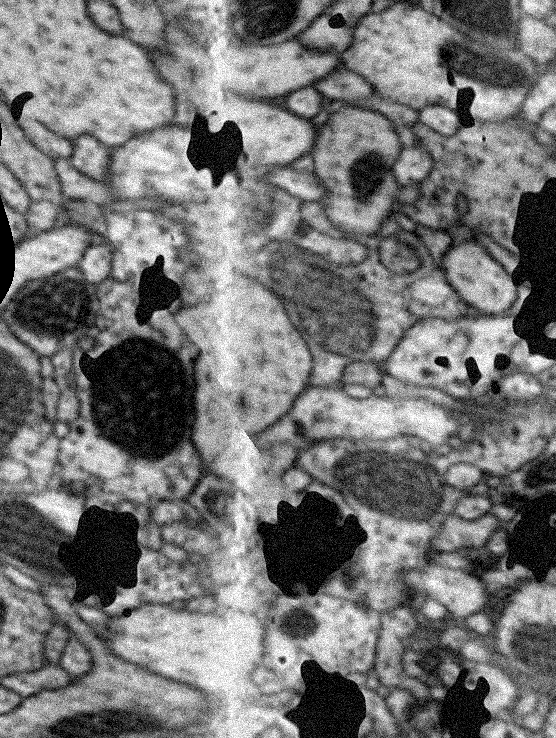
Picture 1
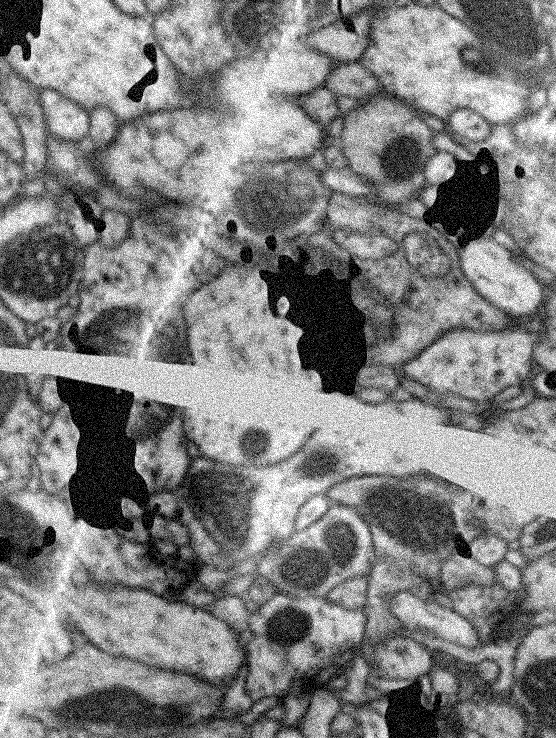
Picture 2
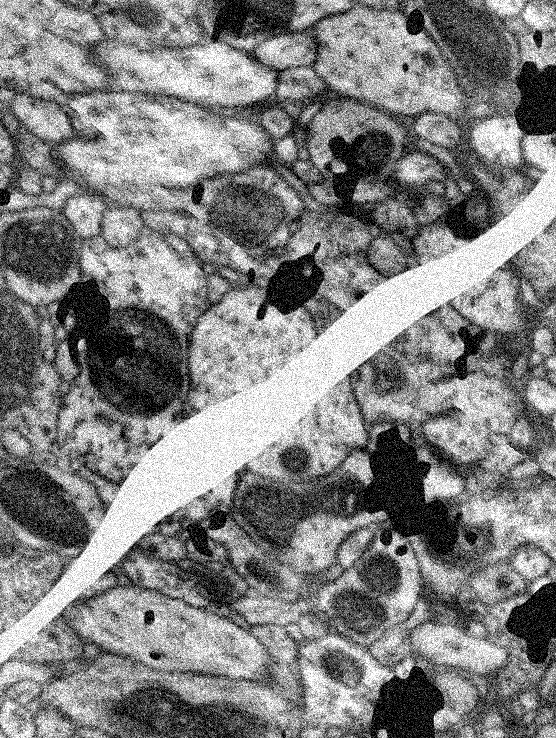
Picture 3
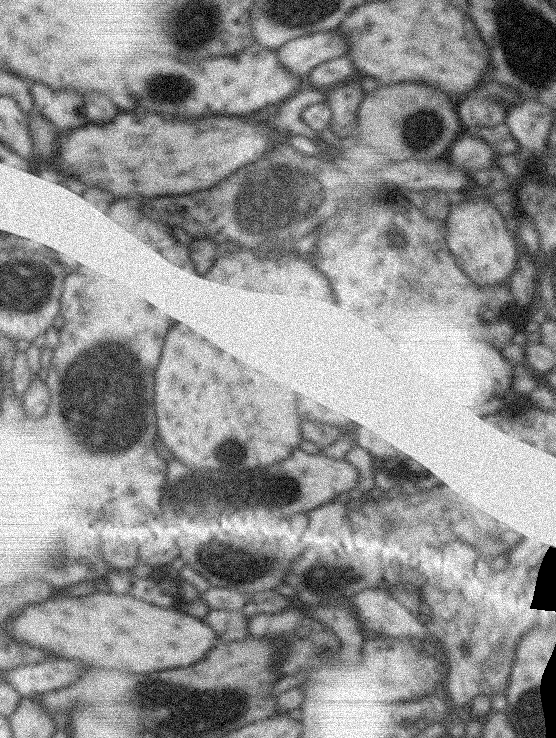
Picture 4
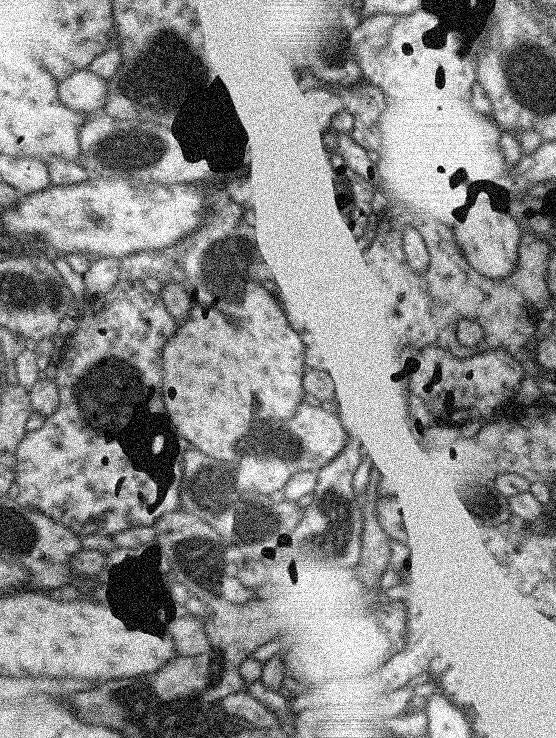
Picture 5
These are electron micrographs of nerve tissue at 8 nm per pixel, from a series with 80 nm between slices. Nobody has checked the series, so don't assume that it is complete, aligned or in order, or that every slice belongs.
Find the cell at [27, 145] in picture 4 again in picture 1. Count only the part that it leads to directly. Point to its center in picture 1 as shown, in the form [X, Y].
[12, 192]

